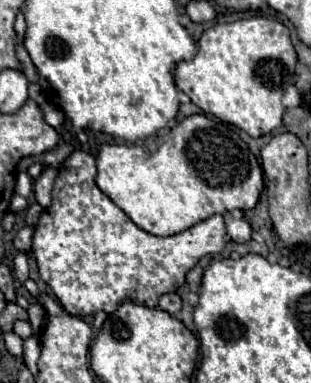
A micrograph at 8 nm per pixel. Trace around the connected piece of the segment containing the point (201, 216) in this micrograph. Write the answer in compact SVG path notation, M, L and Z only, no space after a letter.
M204 114L184 118L164 136L151 136L132 144L102 144L96 156L98 188L142 230L154 236L178 234L214 214L232 212L234 208L250 210L256 206L264 188L262 170L256 156L230 124Z

